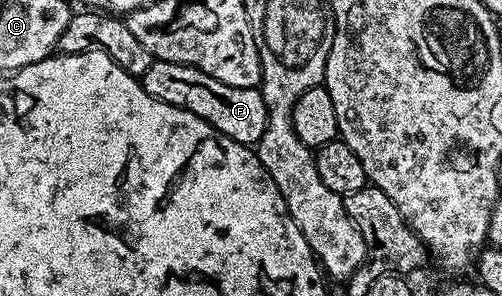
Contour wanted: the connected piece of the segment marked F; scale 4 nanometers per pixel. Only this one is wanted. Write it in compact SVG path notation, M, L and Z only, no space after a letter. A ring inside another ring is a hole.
M154 59L148 73L140 76L140 82L152 97L168 105L176 105L188 113L196 113L196 117L208 121L208 125L232 137L232 141L254 145L266 131L266 106L258 87L224 85L224 81L216 81L216 77L208 77L208 73L192 65L163 59Z

